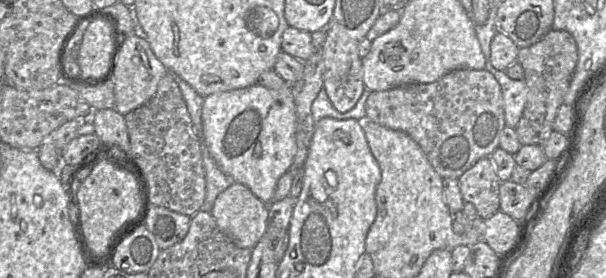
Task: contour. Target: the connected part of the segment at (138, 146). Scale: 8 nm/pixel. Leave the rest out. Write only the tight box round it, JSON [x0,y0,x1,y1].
[125,73,206,217]

